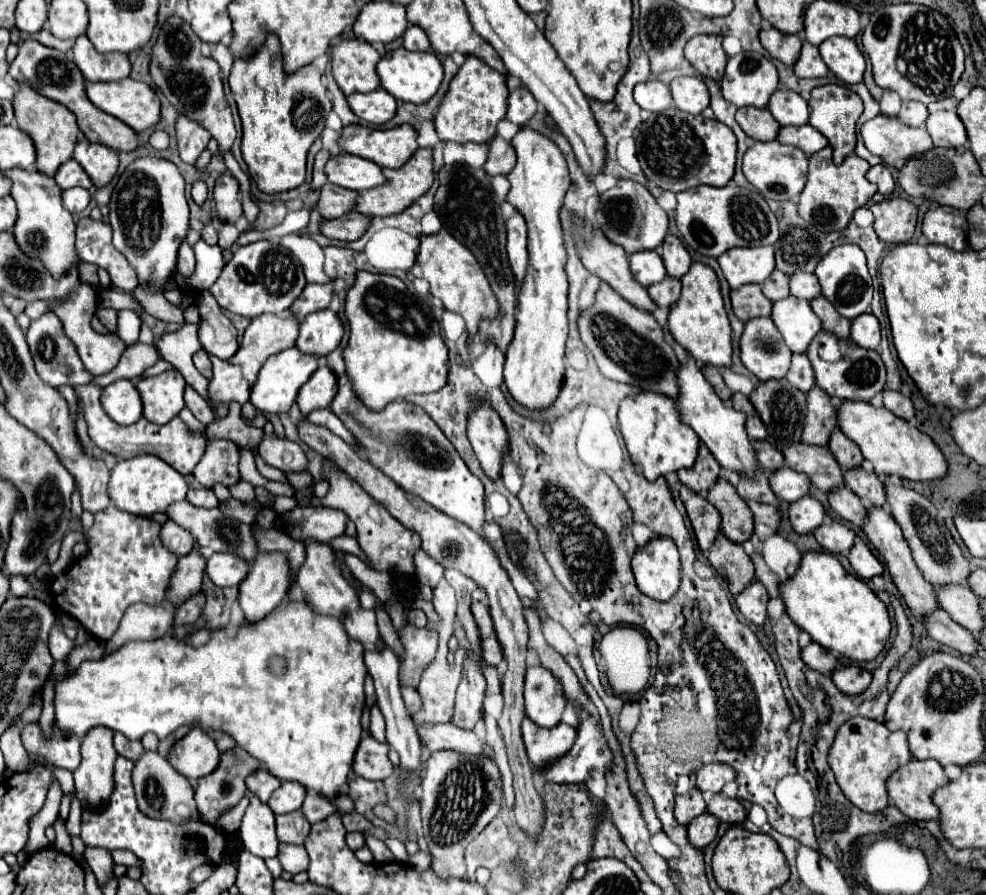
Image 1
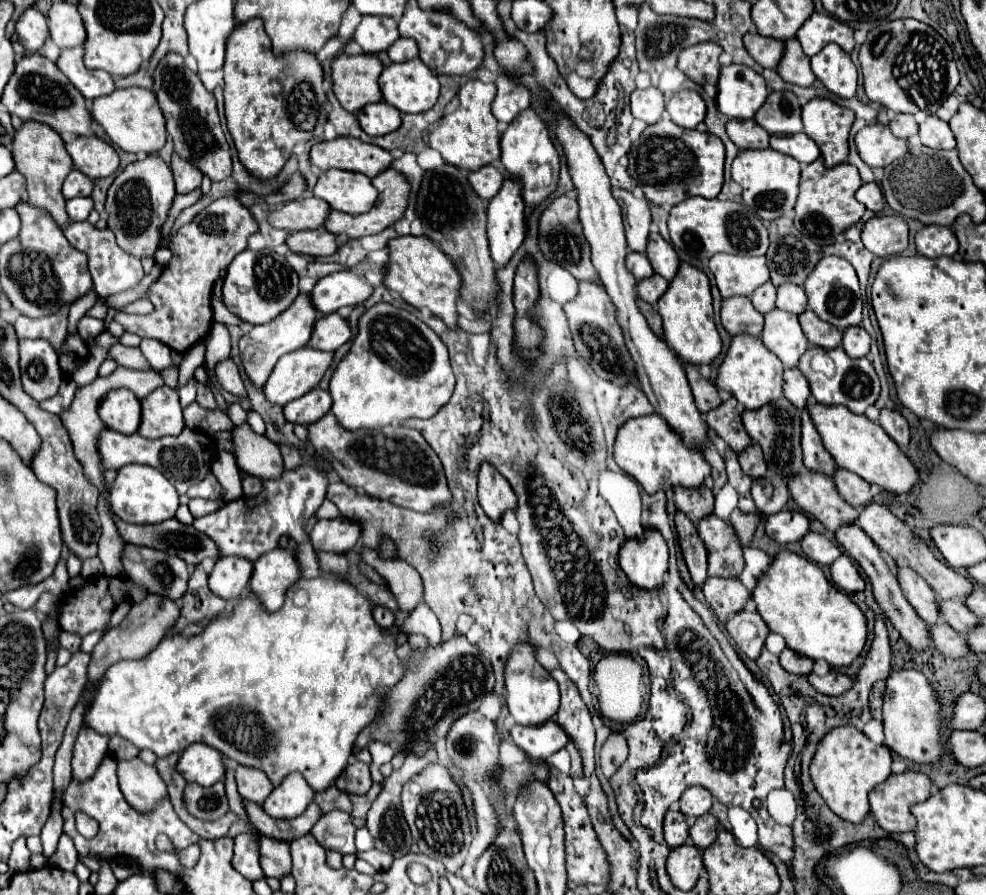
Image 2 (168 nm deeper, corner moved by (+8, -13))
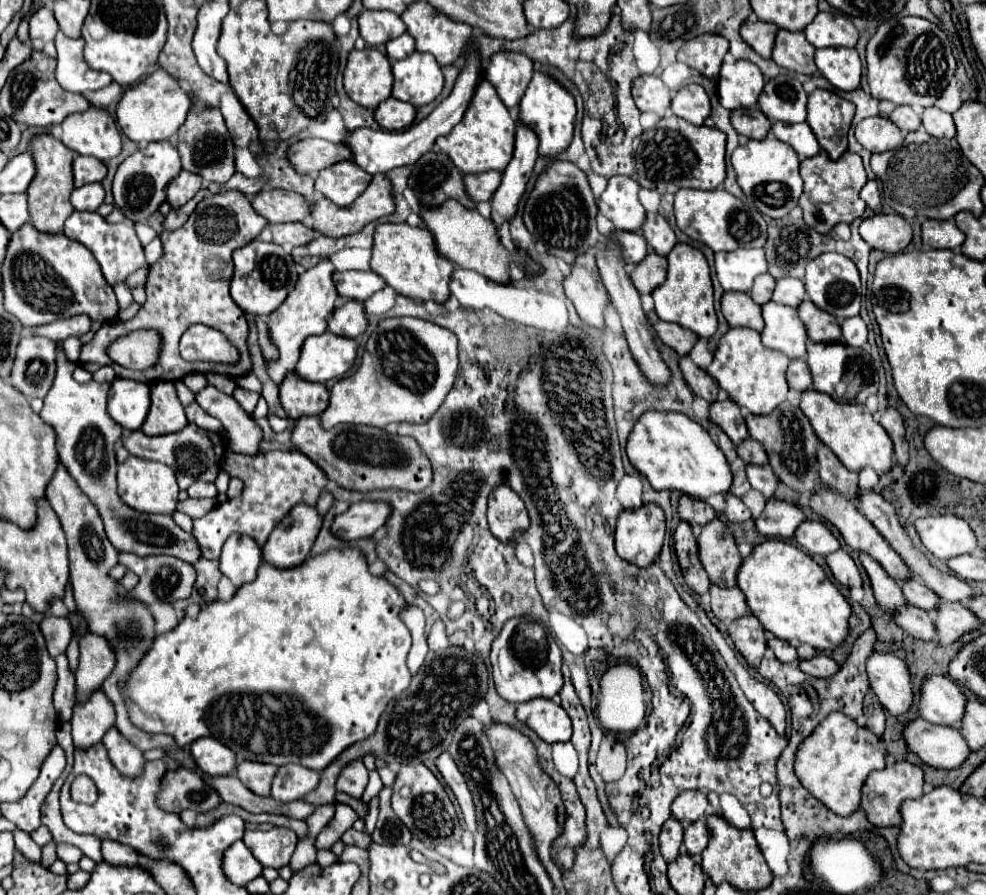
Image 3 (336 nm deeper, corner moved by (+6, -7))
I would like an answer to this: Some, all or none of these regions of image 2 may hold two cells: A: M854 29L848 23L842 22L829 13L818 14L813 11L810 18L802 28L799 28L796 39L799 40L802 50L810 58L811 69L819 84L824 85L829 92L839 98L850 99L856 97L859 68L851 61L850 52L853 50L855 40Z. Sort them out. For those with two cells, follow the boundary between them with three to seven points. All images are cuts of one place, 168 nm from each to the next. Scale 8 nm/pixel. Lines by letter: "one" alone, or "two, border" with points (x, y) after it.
A: two, border (848, 53), (836, 43), (830, 42), (810, 59)

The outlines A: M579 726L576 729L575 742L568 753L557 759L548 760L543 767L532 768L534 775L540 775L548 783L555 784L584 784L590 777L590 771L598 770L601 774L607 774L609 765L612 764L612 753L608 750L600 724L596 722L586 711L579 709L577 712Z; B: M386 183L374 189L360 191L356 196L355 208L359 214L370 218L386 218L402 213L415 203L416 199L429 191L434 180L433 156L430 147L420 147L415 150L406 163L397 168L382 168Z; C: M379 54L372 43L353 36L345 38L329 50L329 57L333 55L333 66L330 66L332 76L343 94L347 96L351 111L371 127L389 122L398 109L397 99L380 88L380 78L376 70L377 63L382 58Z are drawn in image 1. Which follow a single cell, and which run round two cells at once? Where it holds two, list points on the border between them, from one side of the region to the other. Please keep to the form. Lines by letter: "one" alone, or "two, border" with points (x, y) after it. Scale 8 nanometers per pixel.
A: one
B: one
C: two, border (379, 88), (368, 92), (352, 92), (347, 96)

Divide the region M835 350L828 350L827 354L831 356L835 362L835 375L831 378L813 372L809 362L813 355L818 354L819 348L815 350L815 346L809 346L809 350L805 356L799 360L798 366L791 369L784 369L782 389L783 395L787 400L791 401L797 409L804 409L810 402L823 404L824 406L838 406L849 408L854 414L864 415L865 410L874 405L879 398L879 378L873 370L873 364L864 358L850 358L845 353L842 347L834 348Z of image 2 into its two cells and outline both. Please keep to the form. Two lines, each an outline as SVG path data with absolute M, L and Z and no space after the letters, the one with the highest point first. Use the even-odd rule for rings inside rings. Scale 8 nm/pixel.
M809 346L809 350L805 353L805 356L799 360L797 368L802 372L805 379L808 380L808 388L812 394L813 402L823 404L824 406L838 406L849 408L854 414L864 415L865 410L874 405L879 398L879 378L873 370L873 364L869 360L864 358L850 358L845 353L842 347L834 348L835 350L828 350L827 354L831 356L833 362L835 362L835 375L831 378L819 374L819 372L813 372L809 362L813 355L818 354L819 348L815 350L815 346Z
M797 367L784 369L782 389L785 398L790 400L797 409L804 409L812 400L808 380Z

